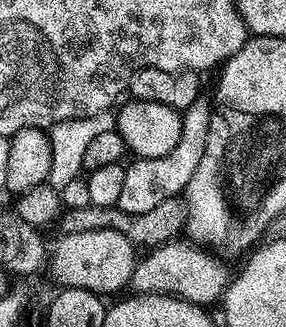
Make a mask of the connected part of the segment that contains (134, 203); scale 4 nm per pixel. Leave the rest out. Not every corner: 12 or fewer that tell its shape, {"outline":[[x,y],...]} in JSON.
{"outline":[[212,100],[183,109],[168,154],[127,165],[116,207],[146,214],[188,187],[210,134]]}

